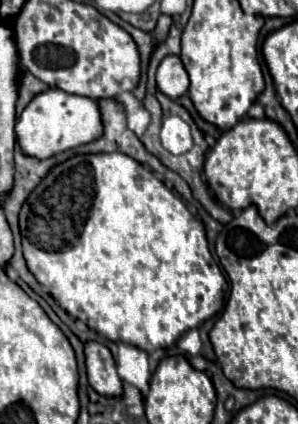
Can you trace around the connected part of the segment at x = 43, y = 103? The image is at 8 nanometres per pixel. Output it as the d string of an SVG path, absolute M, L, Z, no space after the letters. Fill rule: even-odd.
M50 88L44 94L38 94L16 122L16 136L20 140L22 150L36 158L48 158L68 148L80 146L84 142L92 142L100 134L102 134L102 122L100 122L100 112L96 110L96 100L74 96L58 88Z

